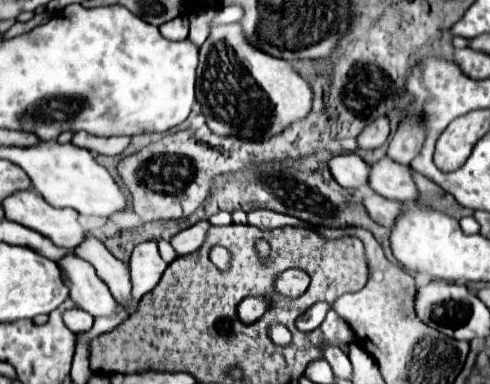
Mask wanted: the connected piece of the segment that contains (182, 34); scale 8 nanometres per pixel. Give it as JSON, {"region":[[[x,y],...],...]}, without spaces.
{"region":[[[177,16],[171,22],[165,22],[159,30],[169,40],[183,40],[189,34],[189,18],[187,16]]]}

